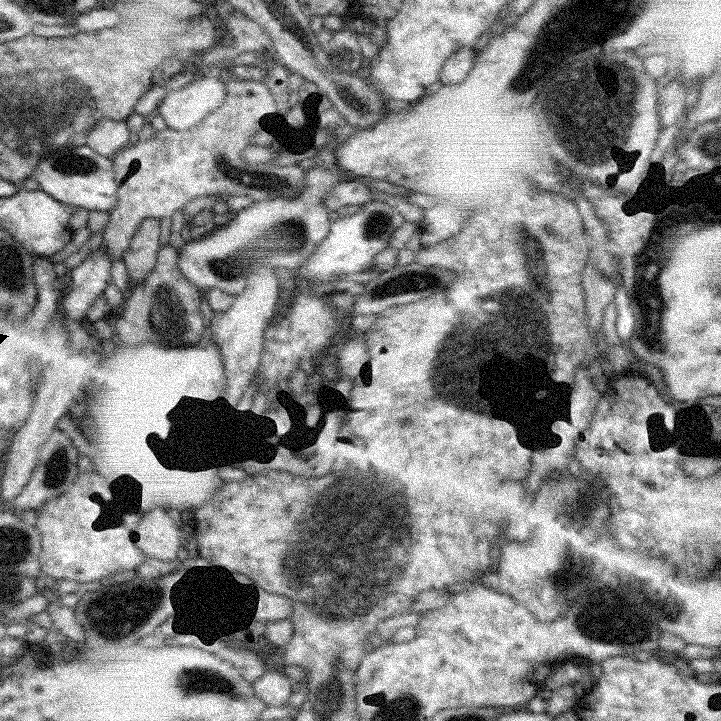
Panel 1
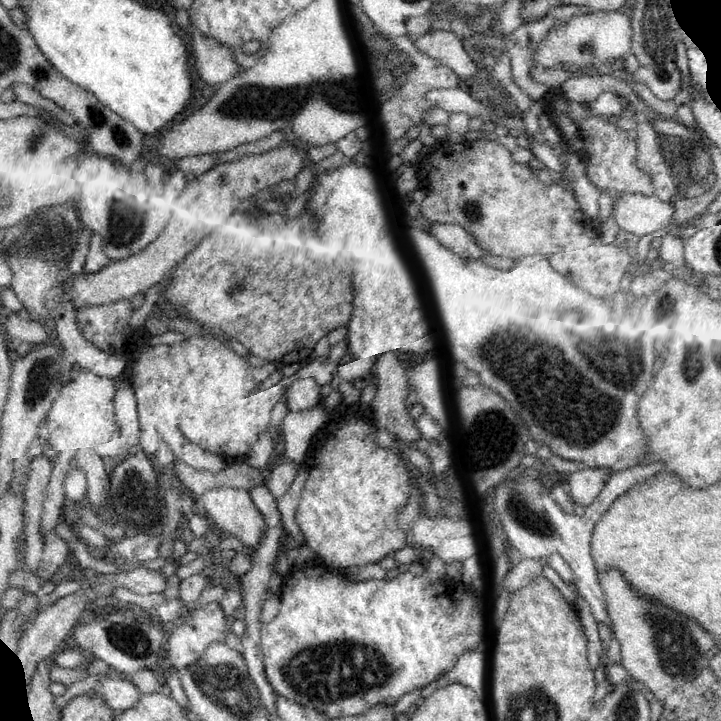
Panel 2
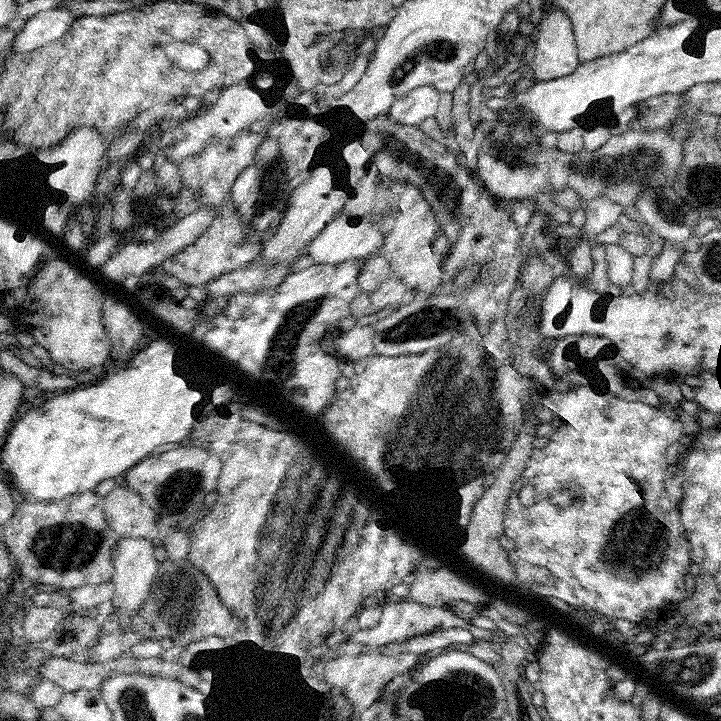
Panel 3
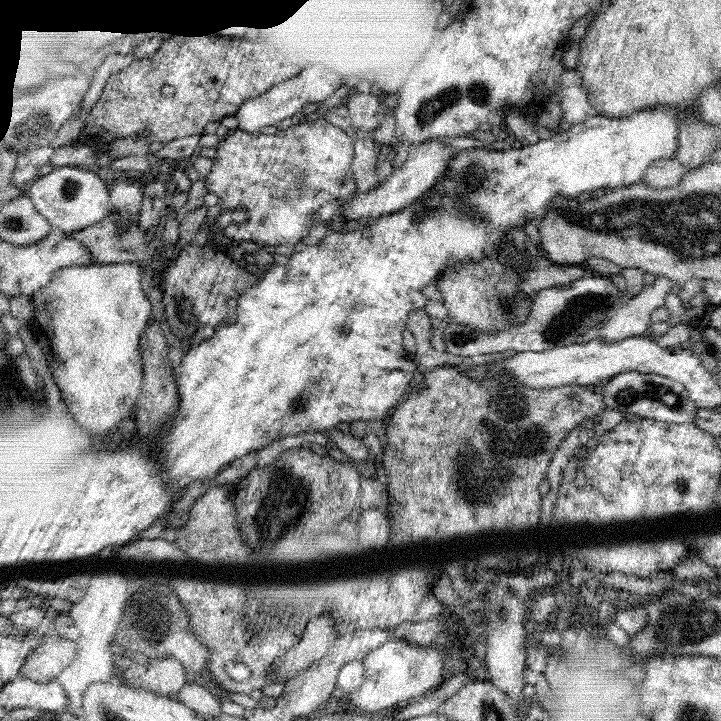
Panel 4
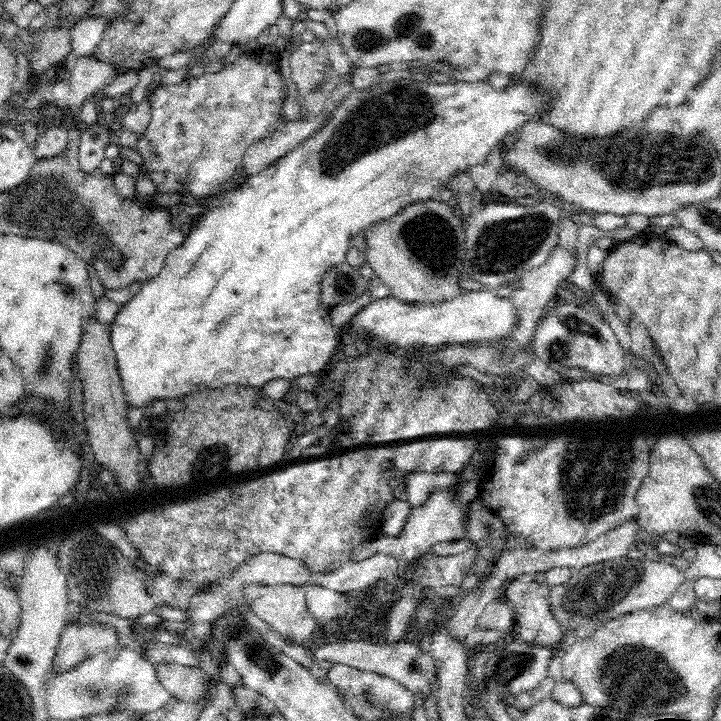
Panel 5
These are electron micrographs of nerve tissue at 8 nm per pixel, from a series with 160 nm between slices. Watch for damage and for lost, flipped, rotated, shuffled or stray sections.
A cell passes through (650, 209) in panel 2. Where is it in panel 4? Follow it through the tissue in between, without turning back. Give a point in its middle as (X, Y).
(317, 83)

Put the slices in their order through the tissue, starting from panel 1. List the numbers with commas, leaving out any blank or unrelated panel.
1, 3, 4, 5, 2

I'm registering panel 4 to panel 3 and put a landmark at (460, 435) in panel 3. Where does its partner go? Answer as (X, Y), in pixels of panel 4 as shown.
(509, 431)

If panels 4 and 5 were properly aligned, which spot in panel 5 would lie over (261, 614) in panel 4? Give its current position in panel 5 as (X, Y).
(200, 551)

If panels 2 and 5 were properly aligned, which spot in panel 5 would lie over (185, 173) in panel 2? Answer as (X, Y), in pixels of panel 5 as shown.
(97, 477)

